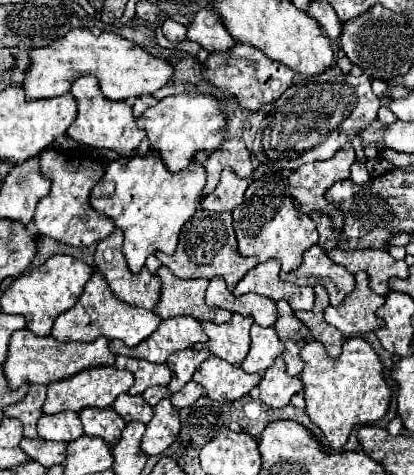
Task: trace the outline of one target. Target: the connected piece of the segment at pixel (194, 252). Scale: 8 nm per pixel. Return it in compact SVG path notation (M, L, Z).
M199 208L187 224L183 224L181 234L179 234L179 244L175 254L157 254L159 262L165 264L175 276L179 278L215 278L221 276L229 288L233 288L251 268L257 266L257 258L245 258L237 256L237 240L235 240L235 230L231 224L231 214L229 212L207 212Z

